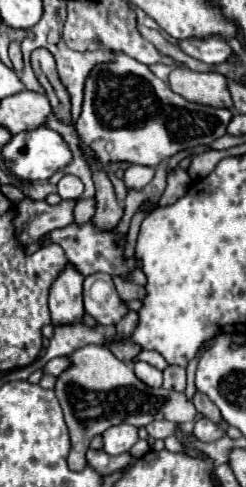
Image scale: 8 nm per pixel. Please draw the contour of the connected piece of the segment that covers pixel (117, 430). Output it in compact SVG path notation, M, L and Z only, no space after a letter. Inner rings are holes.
M114 425L106 429L102 439L104 439L104 451L108 455L120 455L130 451L132 445L138 441L138 429L134 425Z

